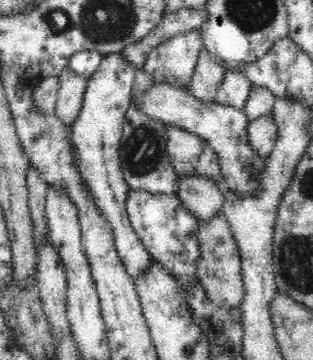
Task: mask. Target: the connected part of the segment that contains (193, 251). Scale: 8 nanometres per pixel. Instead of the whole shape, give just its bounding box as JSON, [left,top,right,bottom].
[126,189,200,281]

